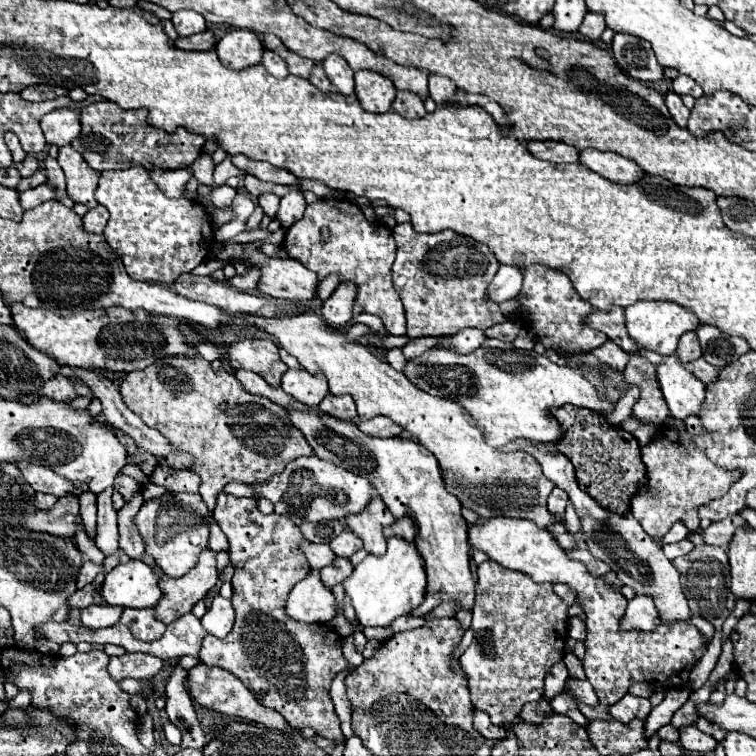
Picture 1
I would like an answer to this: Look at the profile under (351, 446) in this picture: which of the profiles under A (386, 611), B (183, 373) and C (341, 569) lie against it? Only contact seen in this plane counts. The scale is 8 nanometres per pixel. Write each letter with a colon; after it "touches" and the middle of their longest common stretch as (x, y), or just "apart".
A: touches (426, 576)
B: touches (299, 430)
C: apart

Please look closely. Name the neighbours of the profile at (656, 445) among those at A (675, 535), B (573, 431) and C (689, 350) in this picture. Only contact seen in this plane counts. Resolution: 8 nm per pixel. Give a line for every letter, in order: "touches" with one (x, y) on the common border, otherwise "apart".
A: touches (673, 525)
B: touches (644, 475)
C: apart

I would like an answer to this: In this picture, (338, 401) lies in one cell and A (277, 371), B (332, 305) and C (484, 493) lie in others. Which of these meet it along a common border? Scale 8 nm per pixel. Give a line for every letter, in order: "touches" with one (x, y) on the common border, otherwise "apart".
A: apart
B: apart
C: touches (351, 396)

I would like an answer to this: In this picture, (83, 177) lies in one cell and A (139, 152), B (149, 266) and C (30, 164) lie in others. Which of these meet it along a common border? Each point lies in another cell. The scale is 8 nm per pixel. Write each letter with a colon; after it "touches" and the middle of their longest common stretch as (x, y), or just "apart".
A: touches (83, 159)
B: touches (96, 188)
C: apart

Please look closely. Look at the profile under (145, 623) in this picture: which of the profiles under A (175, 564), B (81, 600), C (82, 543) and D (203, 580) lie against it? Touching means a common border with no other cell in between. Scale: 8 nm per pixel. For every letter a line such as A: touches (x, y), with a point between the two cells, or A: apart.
A: apart
B: apart
C: apart
D: touches (157, 618)

